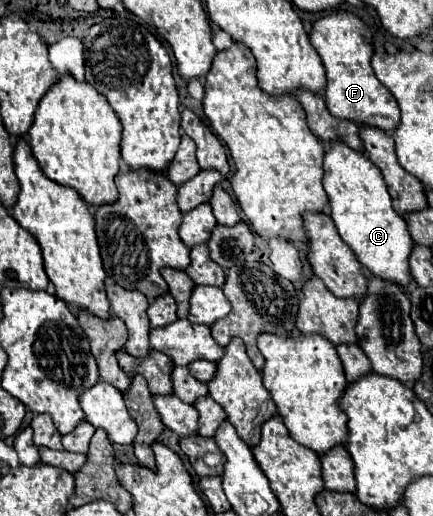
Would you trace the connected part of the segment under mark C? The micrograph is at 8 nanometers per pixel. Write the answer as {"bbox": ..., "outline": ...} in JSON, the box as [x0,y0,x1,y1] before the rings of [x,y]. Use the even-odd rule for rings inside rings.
{"bbox":[323,140,413,288],"outline":[[[337,140],[327,142],[323,170],[323,188],[327,192],[331,218],[339,236],[349,244],[357,260],[369,272],[389,278],[405,288],[411,280],[407,258],[413,248],[413,238],[409,236],[405,220],[393,212],[391,196],[387,192],[385,180],[381,178],[381,170],[377,170],[377,166],[373,166],[363,152],[357,152]]]}

